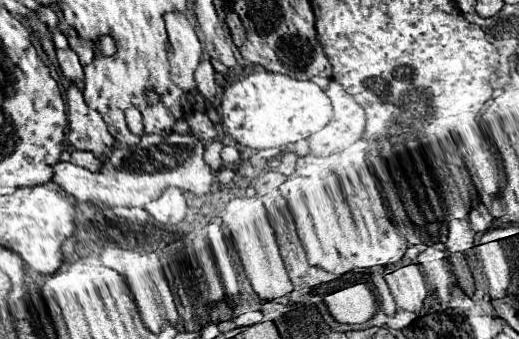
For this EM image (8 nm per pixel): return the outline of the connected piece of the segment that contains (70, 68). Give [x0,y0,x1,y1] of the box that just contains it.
[57,49,85,91]

